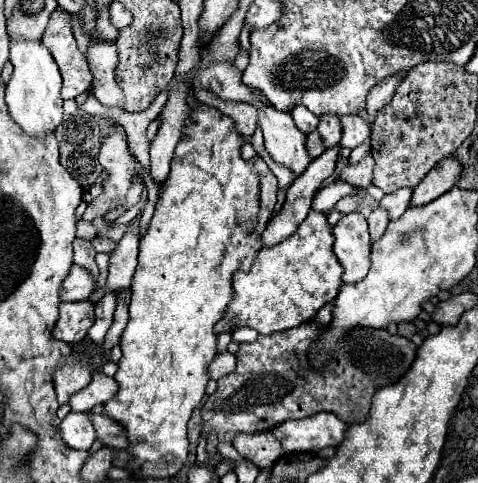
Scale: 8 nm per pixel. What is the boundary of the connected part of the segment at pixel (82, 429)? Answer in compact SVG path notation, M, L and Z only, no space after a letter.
M70 411L60 425L62 439L72 449L90 449L96 441L96 431L90 421L90 413L74 413Z

